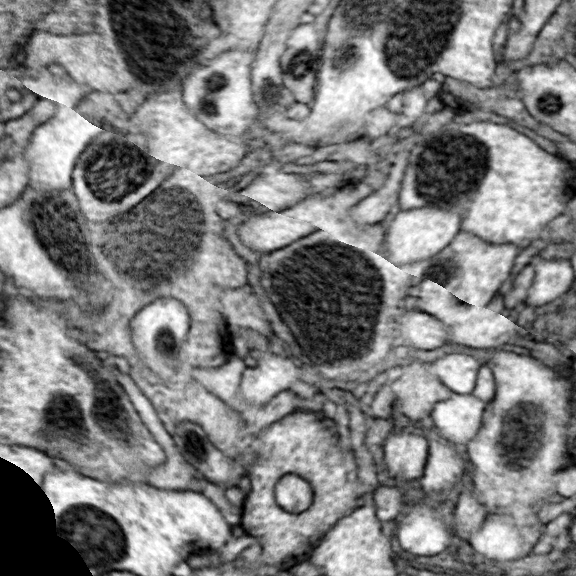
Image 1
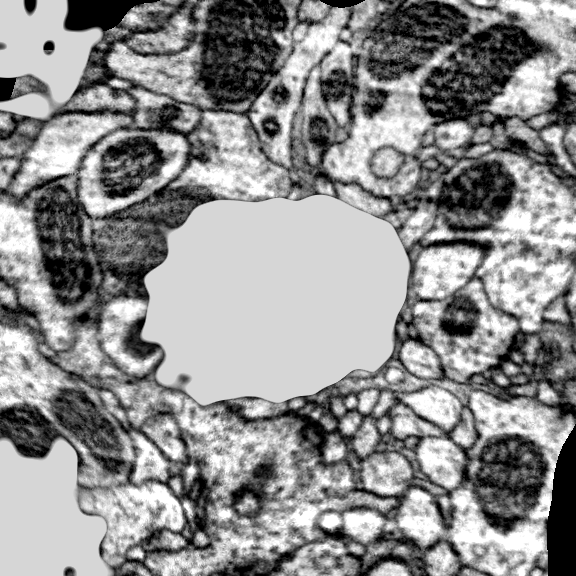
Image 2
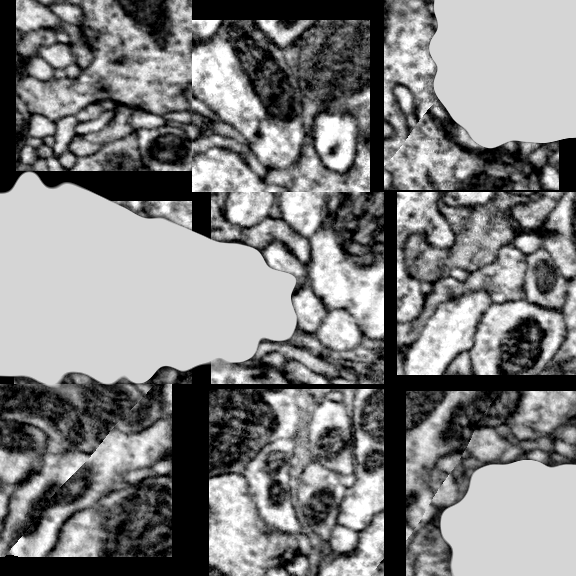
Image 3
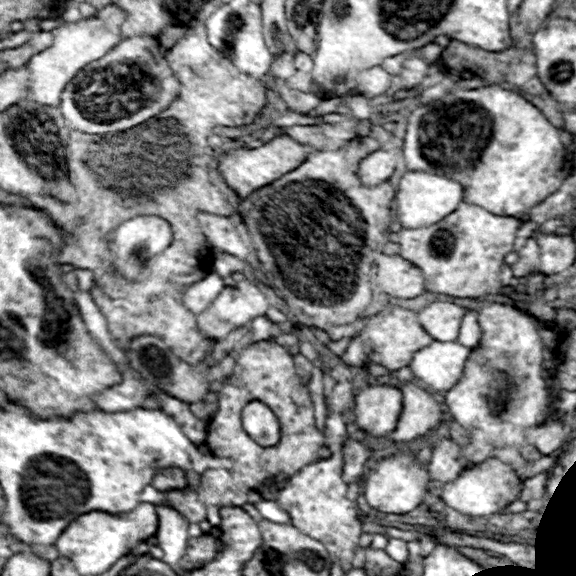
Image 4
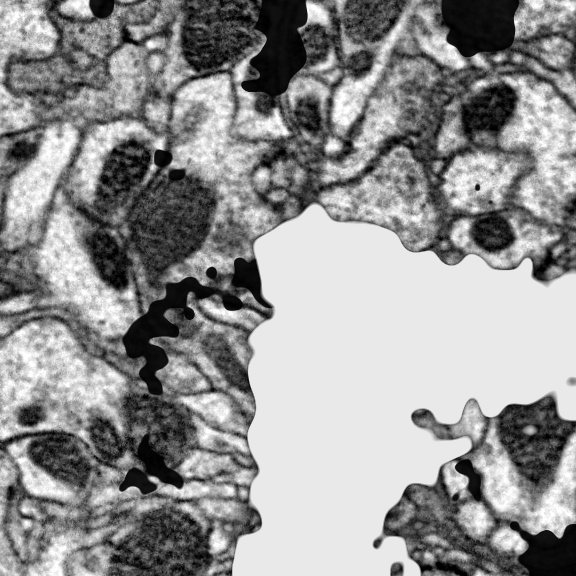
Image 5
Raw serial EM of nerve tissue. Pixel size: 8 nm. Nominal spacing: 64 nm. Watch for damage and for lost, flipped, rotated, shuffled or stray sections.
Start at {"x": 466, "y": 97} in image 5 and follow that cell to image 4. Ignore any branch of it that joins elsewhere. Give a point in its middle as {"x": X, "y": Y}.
{"x": 508, "y": 158}

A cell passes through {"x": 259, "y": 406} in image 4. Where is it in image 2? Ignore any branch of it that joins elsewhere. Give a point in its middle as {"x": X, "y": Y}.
{"x": 248, "y": 503}

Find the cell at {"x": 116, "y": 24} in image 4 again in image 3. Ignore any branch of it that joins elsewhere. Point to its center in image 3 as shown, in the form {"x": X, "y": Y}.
{"x": 455, "y": 324}

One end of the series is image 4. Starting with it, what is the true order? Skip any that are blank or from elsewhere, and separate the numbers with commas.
4, 1, 2, 3, 5

